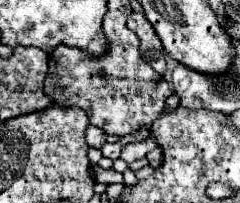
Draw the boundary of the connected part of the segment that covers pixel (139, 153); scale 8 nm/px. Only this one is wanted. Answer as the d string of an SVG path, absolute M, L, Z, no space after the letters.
M151 134L145 141L126 145L121 152L120 158L131 164L136 160L145 158L147 153L155 147L157 147L157 143Z

